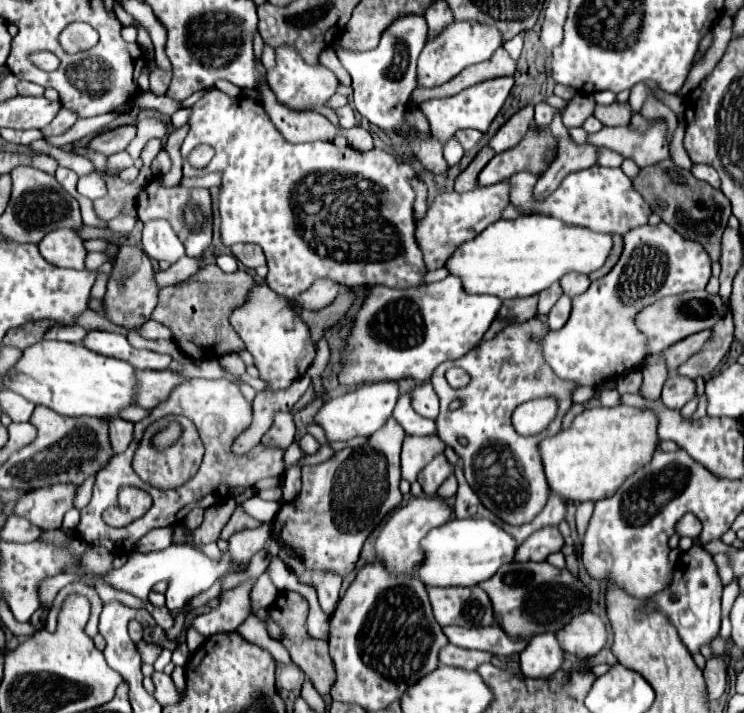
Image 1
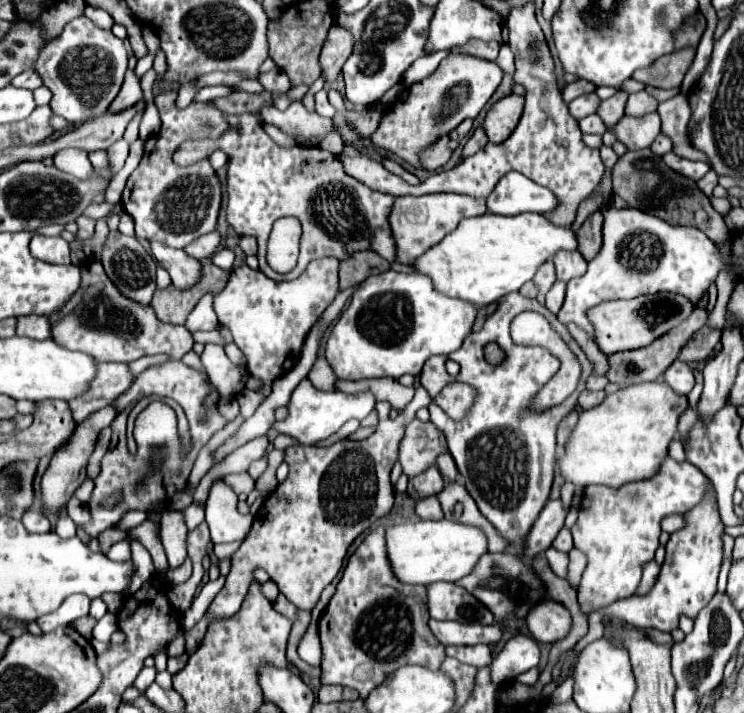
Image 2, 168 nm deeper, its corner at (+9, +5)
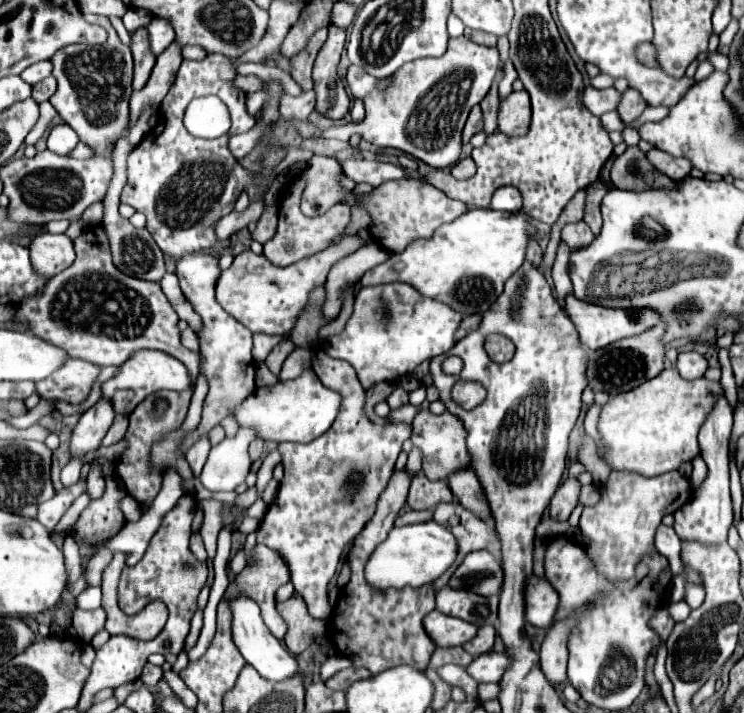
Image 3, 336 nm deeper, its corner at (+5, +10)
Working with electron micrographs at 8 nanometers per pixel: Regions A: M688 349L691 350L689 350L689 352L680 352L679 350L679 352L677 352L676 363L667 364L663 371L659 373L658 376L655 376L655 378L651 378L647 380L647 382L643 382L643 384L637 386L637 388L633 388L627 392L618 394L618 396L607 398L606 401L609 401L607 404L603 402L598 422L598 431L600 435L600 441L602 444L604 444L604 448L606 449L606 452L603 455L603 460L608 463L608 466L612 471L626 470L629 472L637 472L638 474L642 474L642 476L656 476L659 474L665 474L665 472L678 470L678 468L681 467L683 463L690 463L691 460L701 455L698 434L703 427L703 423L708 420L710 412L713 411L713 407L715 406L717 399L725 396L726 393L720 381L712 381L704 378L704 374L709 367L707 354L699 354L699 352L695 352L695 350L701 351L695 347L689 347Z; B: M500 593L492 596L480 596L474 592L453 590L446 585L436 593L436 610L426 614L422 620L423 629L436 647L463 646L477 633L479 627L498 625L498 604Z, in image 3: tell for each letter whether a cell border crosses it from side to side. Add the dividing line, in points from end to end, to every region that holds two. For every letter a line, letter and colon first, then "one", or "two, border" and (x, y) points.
A: two, border (674, 364), (676, 370), (683, 378), (694, 379), (703, 377)
B: two, border (436, 610), (438, 609), (449, 616), (464, 619), (477, 628)

